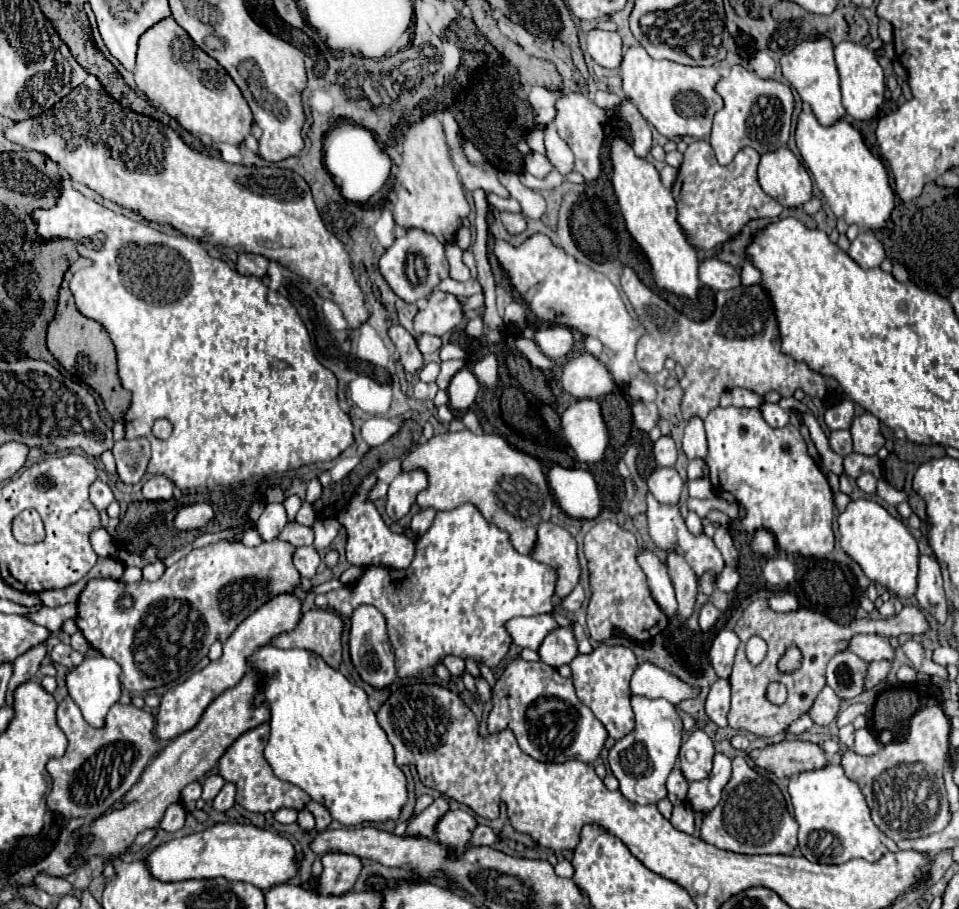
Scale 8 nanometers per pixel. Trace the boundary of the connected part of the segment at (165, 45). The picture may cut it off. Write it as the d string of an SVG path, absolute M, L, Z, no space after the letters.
M172 19L160 21L160 25L154 25L140 37L140 49L138 49L138 59L136 59L136 85L138 89L154 103L160 103L164 111L176 119L186 131L192 135L208 135L212 141L218 143L230 143L230 145L242 145L244 139L252 133L252 111L242 97L238 85L232 81L228 71L212 57L208 57L200 47L194 45L190 35Z

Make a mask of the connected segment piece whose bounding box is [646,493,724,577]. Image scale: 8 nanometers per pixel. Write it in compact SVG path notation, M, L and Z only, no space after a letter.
M648 493L648 527L650 527L650 537L652 541L656 543L658 549L662 551L672 551L672 553L678 553L682 555L690 567L694 569L696 577L702 577L706 571L714 573L714 577L718 577L724 569L724 559L722 559L722 553L718 551L718 547L714 545L714 541L710 537L706 537L704 533L702 535L692 535L680 515L680 509L676 505L660 505L650 493Z

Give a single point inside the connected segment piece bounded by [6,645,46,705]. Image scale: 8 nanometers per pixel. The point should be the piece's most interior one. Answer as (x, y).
(24, 667)

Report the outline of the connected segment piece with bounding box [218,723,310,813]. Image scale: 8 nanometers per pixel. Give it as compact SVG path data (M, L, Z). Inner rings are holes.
M262 723L242 733L220 757L218 773L226 783L236 785L236 803L252 813L268 813L268 811L278 811L282 807L292 807L300 811L304 803L310 801L310 797L300 787L288 781L282 781L272 773L272 767L264 759L264 745L268 743L268 733L270 733L268 723Z

